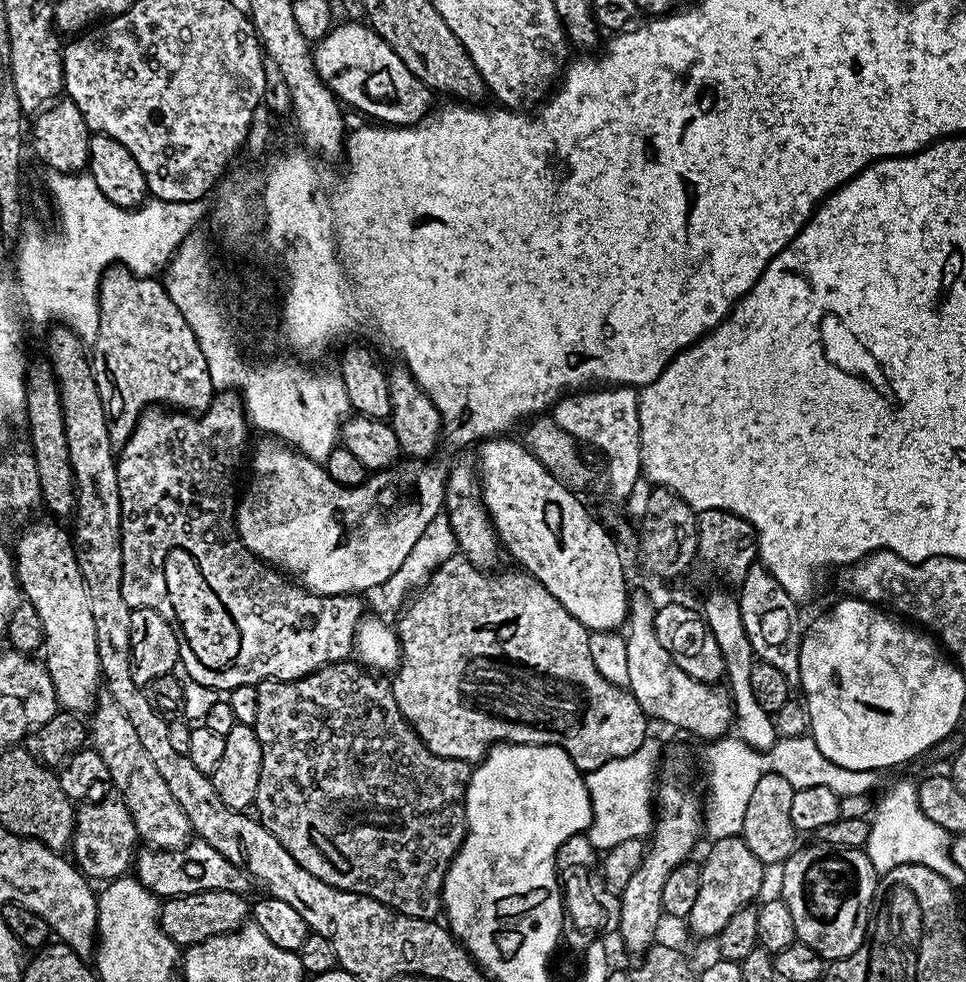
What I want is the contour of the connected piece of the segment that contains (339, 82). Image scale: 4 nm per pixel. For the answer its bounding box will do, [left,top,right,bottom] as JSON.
[311,22,434,126]

